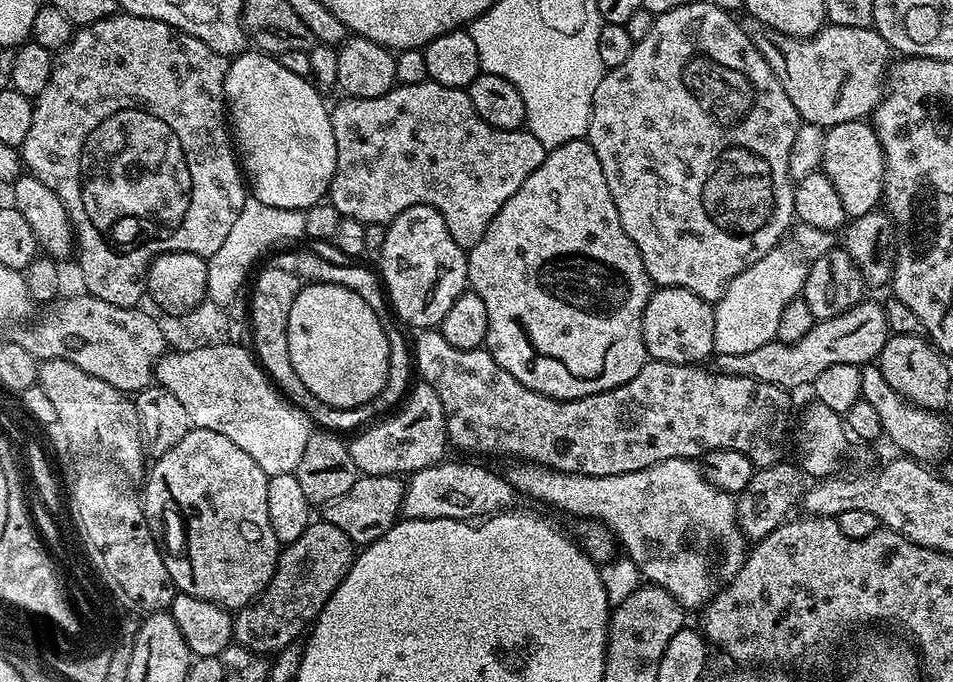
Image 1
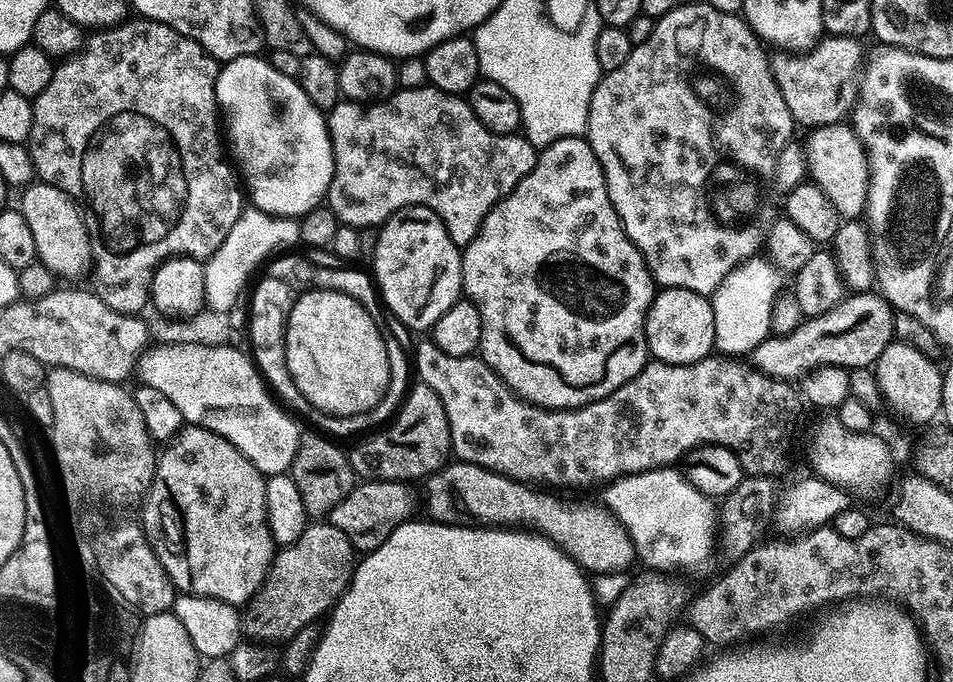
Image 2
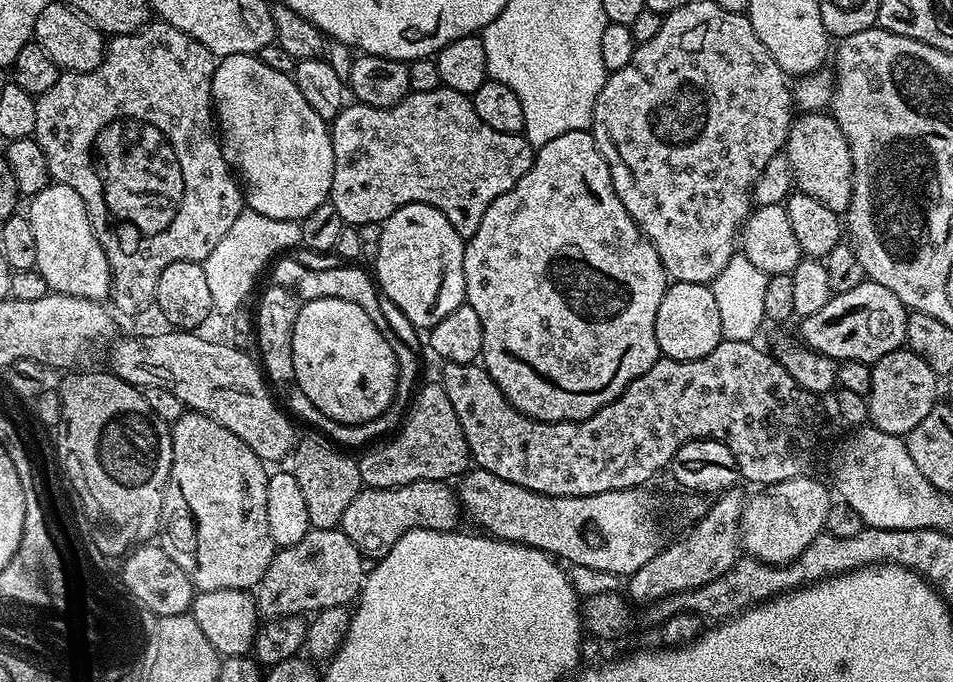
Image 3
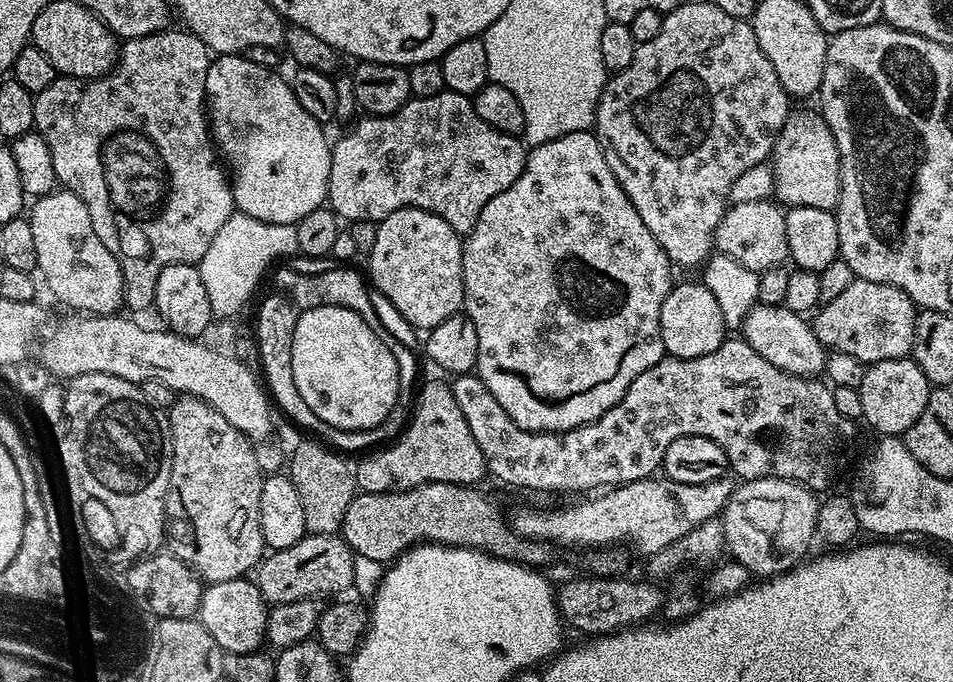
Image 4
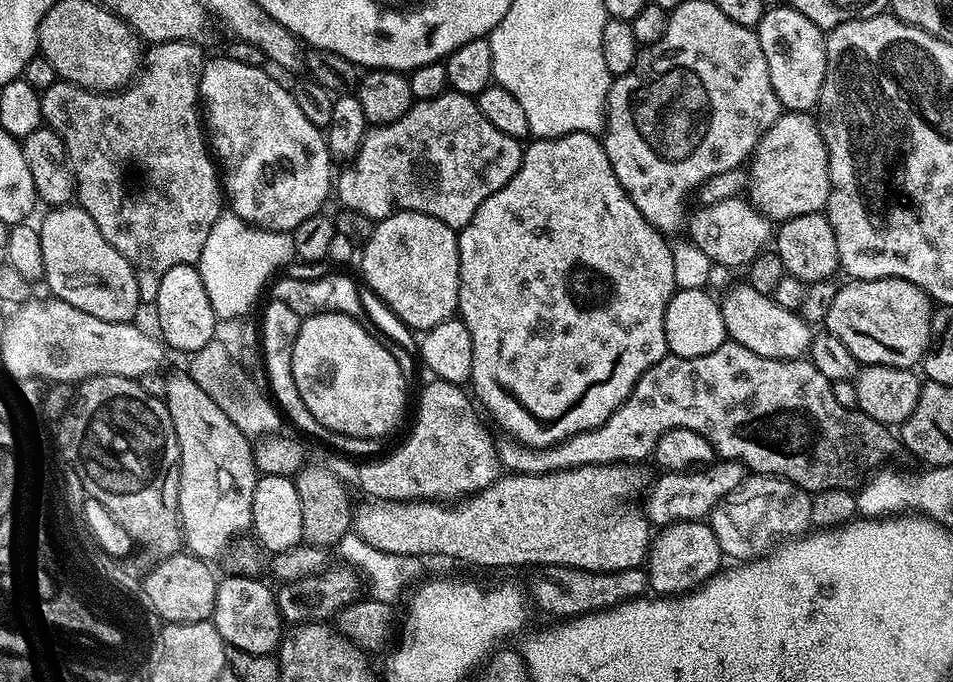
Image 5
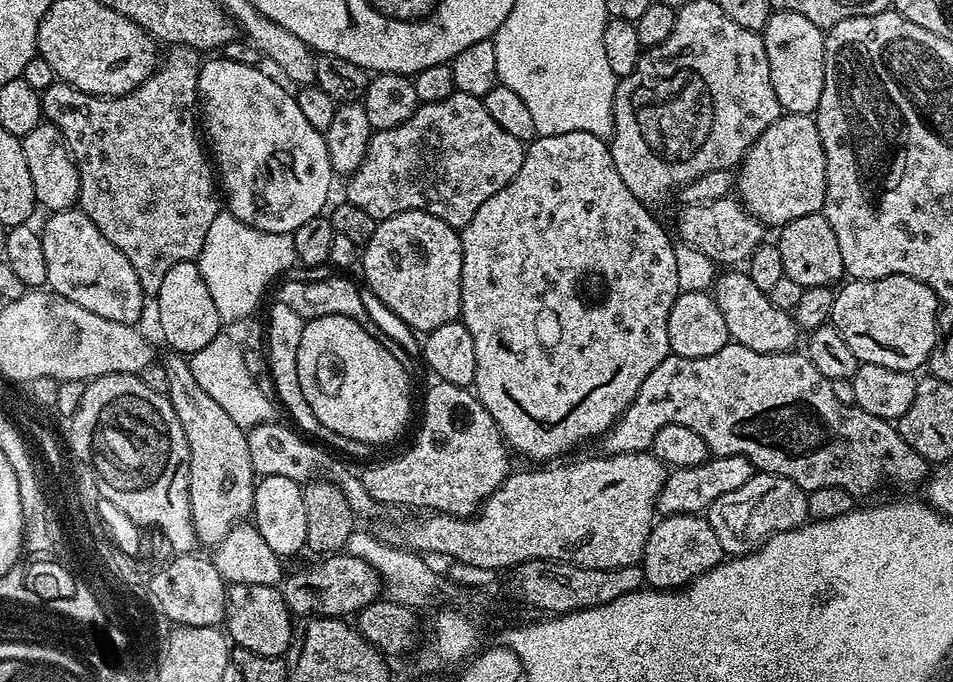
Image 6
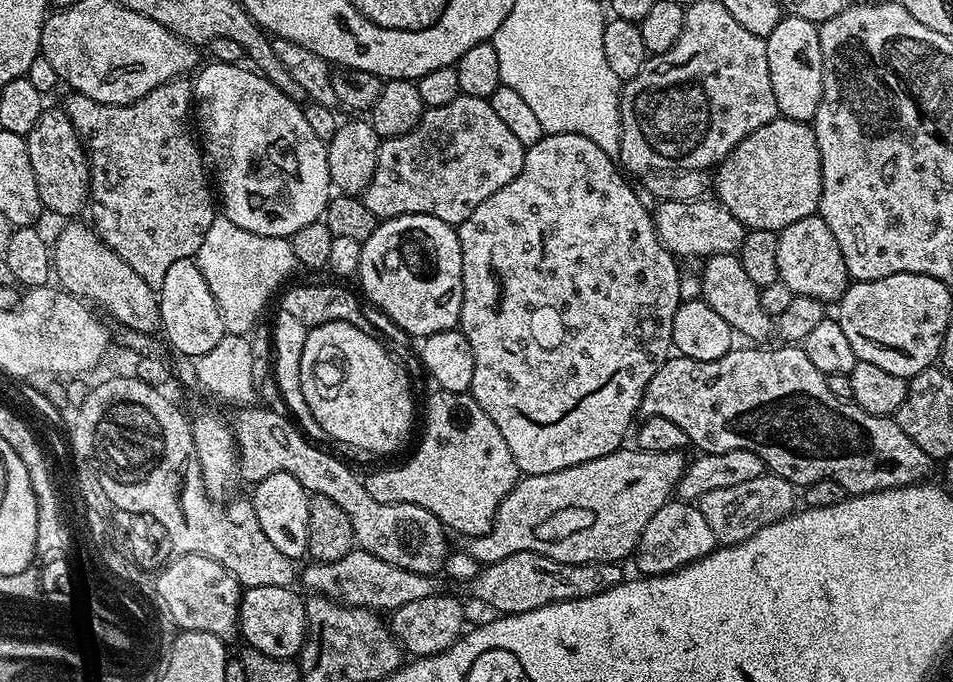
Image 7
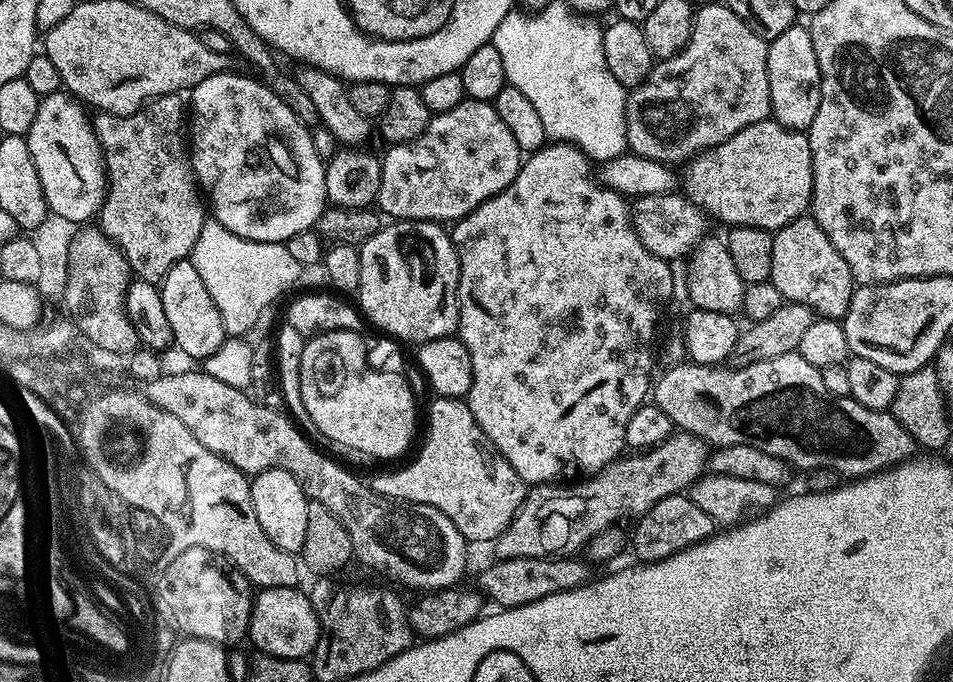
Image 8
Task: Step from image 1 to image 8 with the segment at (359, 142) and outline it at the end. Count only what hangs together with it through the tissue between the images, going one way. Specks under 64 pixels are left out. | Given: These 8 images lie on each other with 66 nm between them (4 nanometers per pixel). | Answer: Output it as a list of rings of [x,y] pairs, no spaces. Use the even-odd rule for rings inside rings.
[[[464,99],[454,110],[437,112],[432,120],[410,142],[391,145],[388,153],[380,161],[381,185],[375,203],[385,217],[398,220],[434,220],[437,222],[455,222],[468,216],[482,202],[491,196],[497,196],[518,174],[522,163],[522,153],[514,134],[498,118],[495,103],[487,100]]]

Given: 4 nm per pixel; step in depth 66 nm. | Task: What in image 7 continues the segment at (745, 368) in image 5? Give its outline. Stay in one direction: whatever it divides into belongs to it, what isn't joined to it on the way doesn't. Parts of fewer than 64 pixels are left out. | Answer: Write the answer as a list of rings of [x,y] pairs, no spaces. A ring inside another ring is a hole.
[[[744,346],[748,348],[733,347],[732,351],[722,354],[722,358],[711,360],[710,362],[702,362],[694,358],[686,358],[679,354],[673,355],[665,360],[664,365],[654,374],[654,378],[650,378],[650,382],[646,386],[646,390],[642,394],[642,402],[640,403],[640,412],[645,417],[657,416],[658,418],[666,418],[670,422],[675,422],[678,426],[682,426],[682,430],[686,430],[689,441],[693,445],[700,447],[701,453],[709,452],[710,454],[726,454],[726,450],[754,450],[754,454],[758,454],[758,458],[762,458],[765,469],[771,475],[786,478],[794,486],[803,486],[813,484],[814,482],[822,482],[823,480],[833,480],[838,482],[838,486],[842,486],[845,493],[853,496],[861,496],[867,492],[877,492],[878,490],[886,490],[887,488],[901,488],[907,484],[918,484],[929,479],[928,476],[932,472],[934,460],[930,454],[926,454],[917,442],[909,438],[903,433],[902,428],[896,424],[895,419],[890,416],[875,416],[874,414],[866,414],[866,410],[862,410],[857,404],[853,404],[851,400],[839,400],[834,394],[834,390],[830,390],[828,385],[828,377],[824,376],[818,370],[818,366],[814,366],[814,362],[810,362],[810,358],[806,358],[803,347],[800,346],[779,346],[780,348],[764,348],[768,346]]]

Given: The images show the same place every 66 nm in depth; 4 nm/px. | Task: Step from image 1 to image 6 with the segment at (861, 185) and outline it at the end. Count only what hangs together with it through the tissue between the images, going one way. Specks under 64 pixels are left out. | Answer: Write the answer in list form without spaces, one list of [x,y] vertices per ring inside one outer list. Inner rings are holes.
[[[782,114],[770,126],[766,126],[766,130],[762,130],[762,134],[755,142],[748,147],[748,153],[745,154],[743,160],[738,165],[738,175],[734,180],[734,188],[738,193],[738,199],[748,213],[754,219],[759,220],[765,226],[783,226],[794,222],[794,218],[806,218],[806,214],[814,214],[820,212],[824,206],[824,199],[826,198],[826,154],[822,150],[822,138],[818,134],[818,126],[816,125],[815,115],[810,116],[793,116],[791,114]]]

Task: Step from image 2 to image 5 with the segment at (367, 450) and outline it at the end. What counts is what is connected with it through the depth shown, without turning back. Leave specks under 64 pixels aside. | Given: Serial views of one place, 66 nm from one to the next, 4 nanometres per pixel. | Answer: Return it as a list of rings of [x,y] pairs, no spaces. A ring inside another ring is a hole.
[[[435,378],[429,381],[420,392],[420,409],[408,441],[389,456],[361,463],[364,465],[357,470],[356,480],[365,497],[373,500],[467,498],[498,479],[501,467],[496,457],[497,443],[480,422],[472,406],[473,397],[469,393],[468,397],[461,385]]]

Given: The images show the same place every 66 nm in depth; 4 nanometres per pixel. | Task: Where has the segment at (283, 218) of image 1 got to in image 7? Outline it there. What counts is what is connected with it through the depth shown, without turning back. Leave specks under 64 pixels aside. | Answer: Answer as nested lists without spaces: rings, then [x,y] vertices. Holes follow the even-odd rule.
[[[223,214],[213,219],[194,259],[202,270],[202,278],[206,278],[206,286],[210,286],[210,294],[214,294],[214,302],[218,302],[225,333],[238,336],[250,333],[268,299],[281,291],[280,283],[298,268],[291,239],[250,234],[250,230],[234,226]]]

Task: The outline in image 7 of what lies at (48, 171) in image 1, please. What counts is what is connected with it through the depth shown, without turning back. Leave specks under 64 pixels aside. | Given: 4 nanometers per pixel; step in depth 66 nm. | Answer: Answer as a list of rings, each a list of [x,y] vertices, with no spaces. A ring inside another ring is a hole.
[[[184,78],[150,90],[150,94],[138,98],[133,104],[103,104],[79,94],[68,94],[62,103],[62,110],[84,141],[88,154],[91,227],[100,237],[103,247],[114,250],[114,254],[118,254],[118,258],[122,258],[122,262],[126,262],[126,266],[130,266],[130,270],[134,270],[134,274],[138,274],[138,278],[153,290],[159,290],[162,278],[166,278],[166,270],[170,270],[174,262],[195,257],[214,219],[214,192],[206,171],[206,160],[188,125],[188,111],[191,113],[193,108],[194,88]]]

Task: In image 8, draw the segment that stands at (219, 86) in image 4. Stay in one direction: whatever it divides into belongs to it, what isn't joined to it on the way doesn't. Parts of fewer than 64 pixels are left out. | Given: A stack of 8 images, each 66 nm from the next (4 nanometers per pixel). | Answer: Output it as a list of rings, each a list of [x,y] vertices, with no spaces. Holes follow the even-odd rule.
[[[225,70],[217,76],[207,76],[191,89],[190,112],[192,169],[206,193],[211,215],[226,230],[247,240],[283,244],[294,234],[319,225],[328,199],[325,161],[314,148],[311,131],[280,96],[275,96],[259,79],[235,76],[232,70]]]

